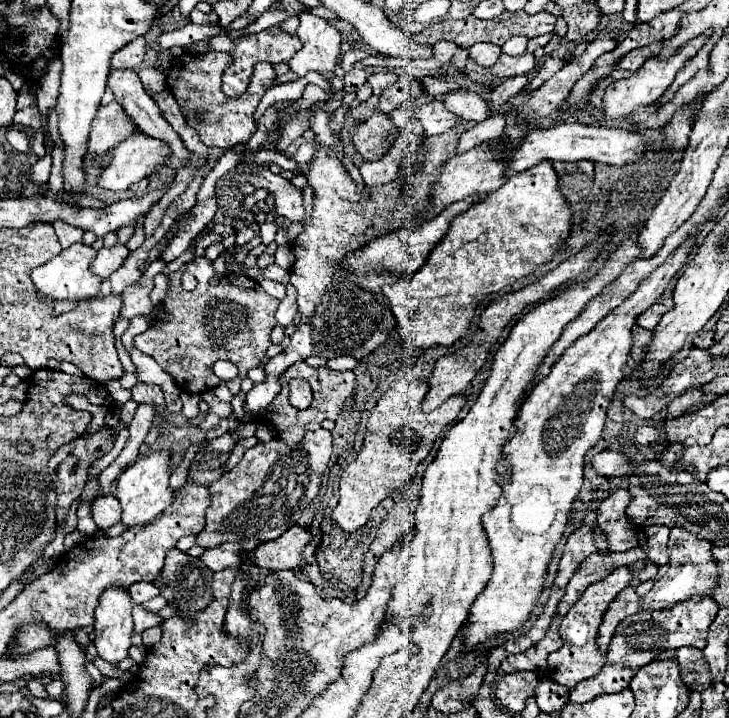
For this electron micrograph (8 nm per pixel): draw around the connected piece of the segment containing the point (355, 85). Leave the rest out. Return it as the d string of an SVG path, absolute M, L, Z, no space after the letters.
M353 68L344 75L345 93L356 92L363 84L365 84L370 75L363 72L363 68Z

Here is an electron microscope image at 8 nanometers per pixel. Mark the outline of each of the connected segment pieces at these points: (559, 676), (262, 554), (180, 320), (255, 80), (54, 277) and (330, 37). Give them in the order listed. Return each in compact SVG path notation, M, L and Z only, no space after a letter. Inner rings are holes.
M619 568L613 574L609 574L607 578L603 578L601 582L595 582L595 586L589 586L581 594L581 598L569 608L569 612L561 620L561 628L559 628L565 644L557 652L553 652L547 660L547 678L549 680L553 680L565 688L573 688L581 680L599 674L599 670L603 668L605 656L599 654L599 648L595 646L595 632L599 630L599 622L601 622L607 606L615 600L615 596L625 586L629 586L629 580L631 580L629 568Z
M291 526L283 538L275 542L259 544L253 552L253 562L259 568L275 570L297 570L303 568L303 548L313 540L311 532L301 526Z
M195 258L183 264L177 272L169 274L169 290L163 302L167 316L157 324L151 324L143 334L133 340L133 346L151 356L163 370L175 380L183 392L207 392L219 386L219 378L213 374L217 360L233 362L239 368L239 376L227 382L233 396L239 394L239 384L247 378L247 370L261 364L265 350L271 342L271 330L275 328L275 312L279 300L269 296L259 282L247 276L223 274L215 286L209 284L213 276L213 264L207 258ZM191 272L197 280L195 290L187 292L181 286L181 274Z
M209 52L209 54L181 54L171 62L166 81L173 98L177 100L187 126L195 128L201 142L205 146L219 146L219 148L231 148L235 144L247 142L249 136L257 130L255 124L255 110L265 94L267 88L271 88L277 80L277 72L271 64L261 62L255 66L251 76L251 86L247 88L247 94L243 98L223 98L223 92L219 90L219 82L223 76L223 66L227 66L227 52Z
M73 244L71 248L63 250L59 256L55 256L51 262L33 268L31 270L31 282L43 300L83 300L83 298L93 298L99 294L101 286L101 276L95 276L89 270L89 264L95 260L95 250L85 244Z
M309 12L299 14L299 18L301 24L297 28L297 34L303 42L303 48L291 58L289 66L297 78L303 78L309 72L319 72L333 90L331 78L335 76L341 36L325 18L313 16Z

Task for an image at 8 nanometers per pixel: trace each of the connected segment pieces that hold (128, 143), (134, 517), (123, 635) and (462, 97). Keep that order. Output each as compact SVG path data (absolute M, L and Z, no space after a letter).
M135 128L135 132L115 148L111 164L97 178L97 186L113 192L127 190L133 182L151 176L157 166L163 166L165 158L167 146L155 142L155 138L147 138L147 134Z
M165 450L151 452L149 456L137 458L135 464L131 464L117 480L117 500L123 506L123 518L121 522L131 528L131 526L141 526L151 522L157 514L161 514L165 508L169 508L175 500L175 492L169 486L169 476L171 476L171 454Z
M105 590L101 602L95 610L95 648L99 658L109 664L119 664L127 658L127 650L131 646L133 618L131 618L133 602L127 590Z
M459 90L459 92L449 92L445 94L443 104L447 106L447 110L455 112L459 118L463 120L473 120L473 122L483 122L485 118L489 118L489 106L485 102L485 98L481 98L475 92L467 92L467 90Z

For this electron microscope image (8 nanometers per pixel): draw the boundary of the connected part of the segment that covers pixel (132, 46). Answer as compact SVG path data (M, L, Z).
M137 38L135 42L129 42L123 50L113 54L111 70L137 68L143 62L143 56L145 56L145 38Z

